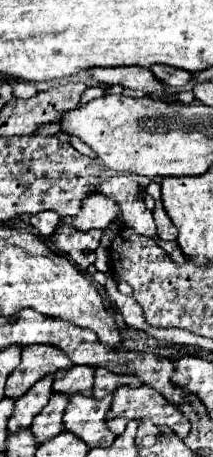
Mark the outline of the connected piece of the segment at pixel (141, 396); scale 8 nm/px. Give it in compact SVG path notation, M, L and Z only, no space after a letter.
M146 384L140 388L130 388L130 386L118 388L114 392L112 406L106 414L106 424L118 436L124 432L126 424L134 418L168 426L180 438L186 438L192 426L176 404L164 398L156 388Z

